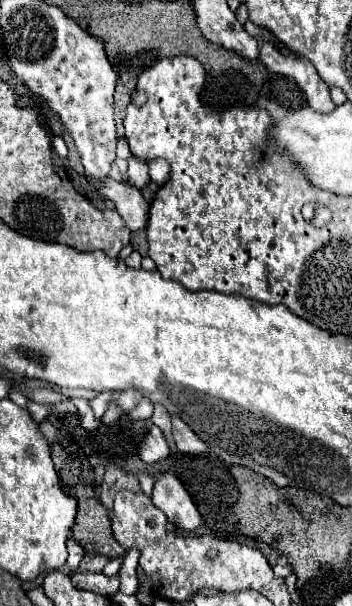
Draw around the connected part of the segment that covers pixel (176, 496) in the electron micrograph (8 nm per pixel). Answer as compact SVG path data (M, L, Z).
M162 473L156 477L154 491L152 491L152 503L160 511L164 511L170 523L174 523L180 529L194 531L202 523L202 517L192 497L184 489L184 485L178 481L178 477L174 477L172 473Z

